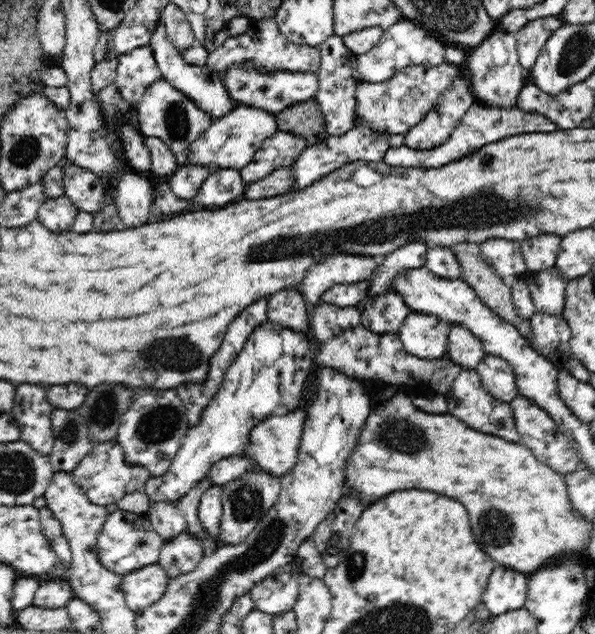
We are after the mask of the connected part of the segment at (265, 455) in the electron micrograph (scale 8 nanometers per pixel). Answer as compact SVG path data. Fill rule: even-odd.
M301 405L282 416L268 416L249 433L248 447L242 455L256 461L262 470L281 477L290 471L298 459L300 439L307 419L306 406Z

